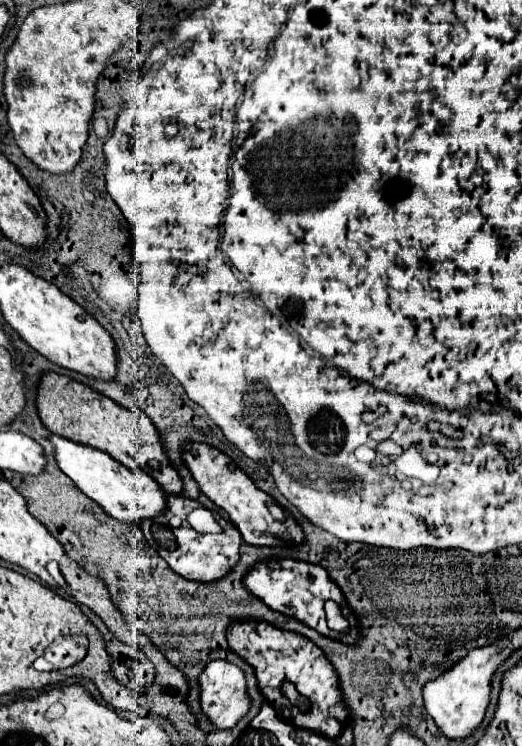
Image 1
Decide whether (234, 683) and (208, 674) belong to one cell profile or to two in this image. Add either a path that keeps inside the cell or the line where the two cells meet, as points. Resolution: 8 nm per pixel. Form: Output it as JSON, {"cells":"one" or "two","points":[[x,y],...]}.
{"cells":"one","points":[[221,680]]}

